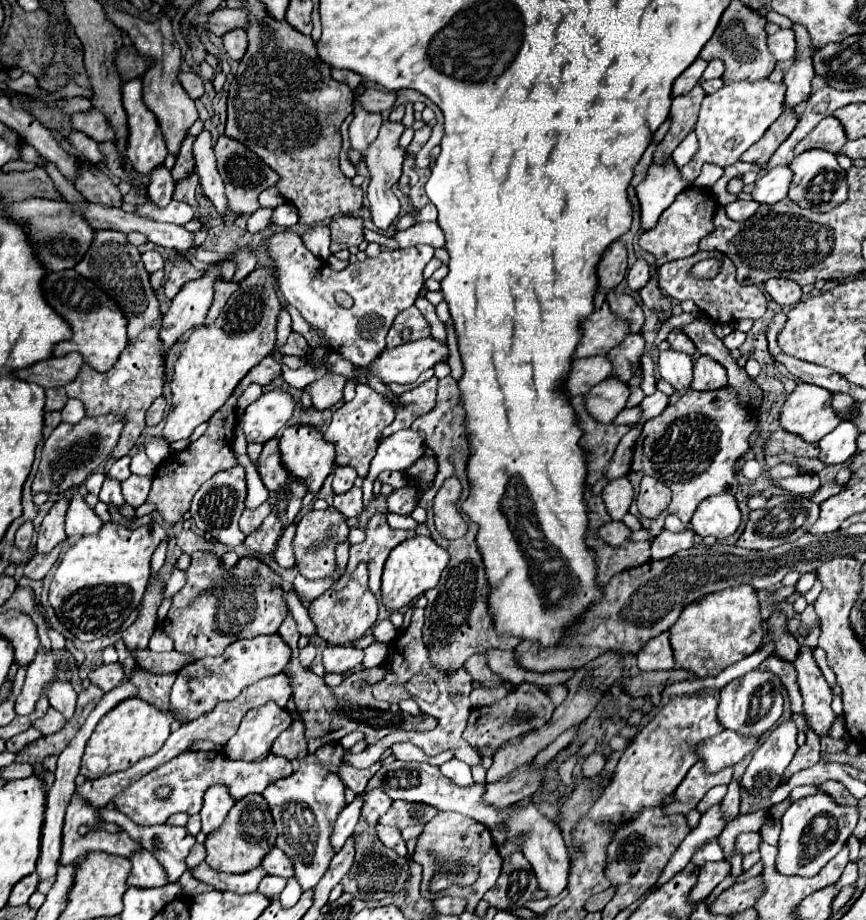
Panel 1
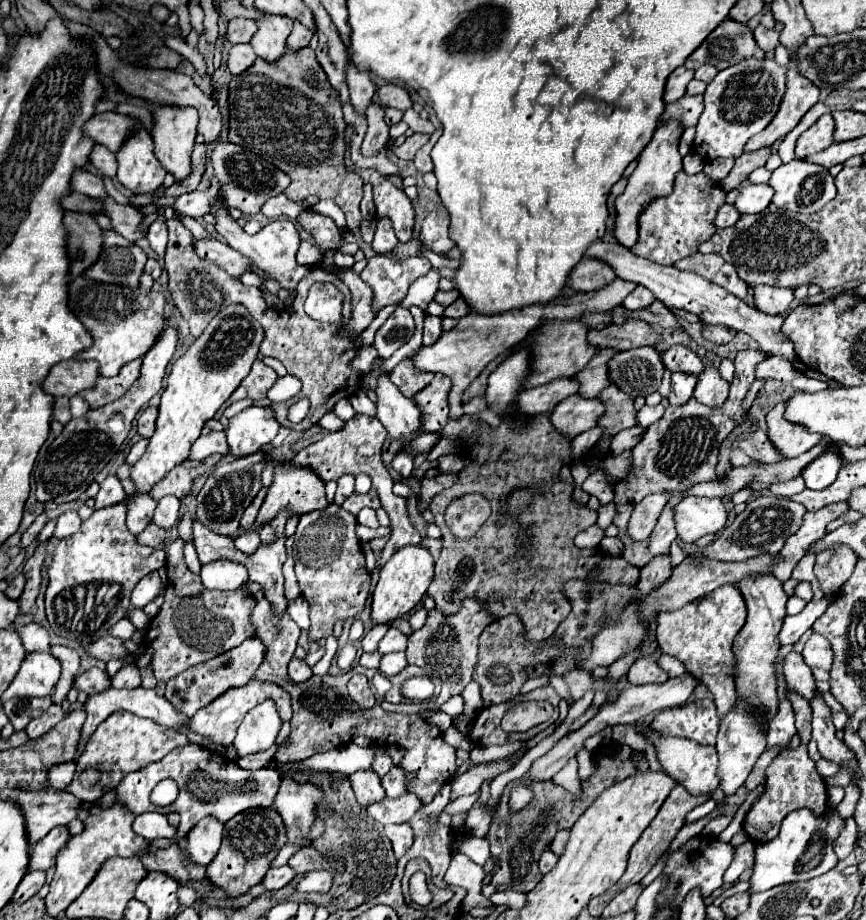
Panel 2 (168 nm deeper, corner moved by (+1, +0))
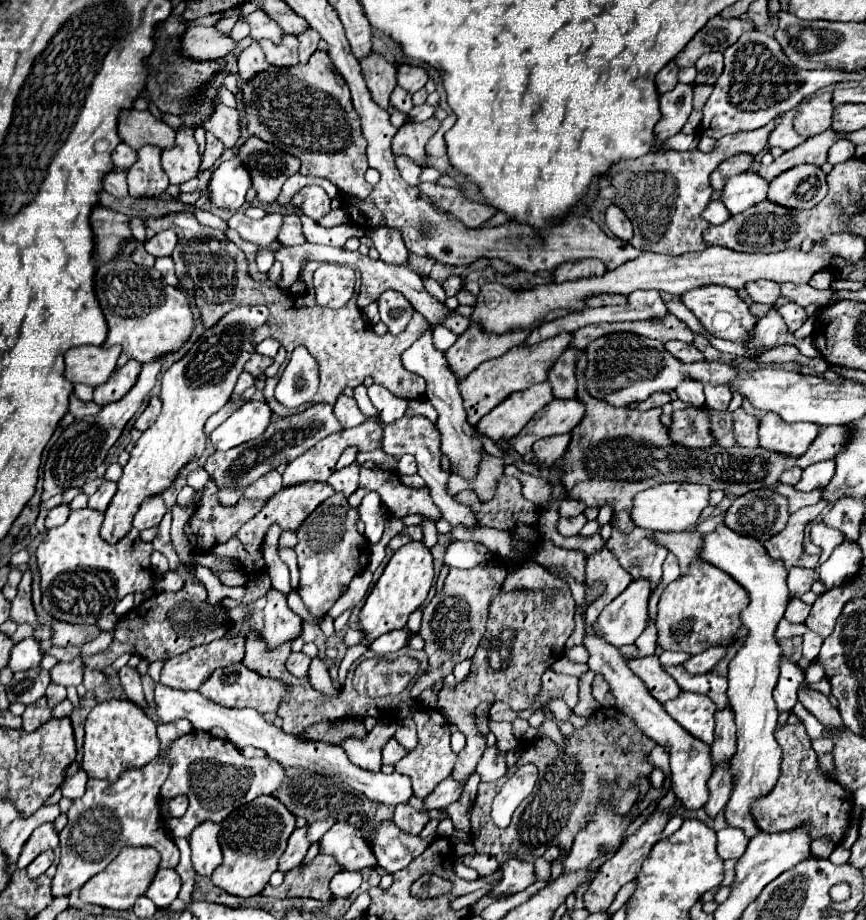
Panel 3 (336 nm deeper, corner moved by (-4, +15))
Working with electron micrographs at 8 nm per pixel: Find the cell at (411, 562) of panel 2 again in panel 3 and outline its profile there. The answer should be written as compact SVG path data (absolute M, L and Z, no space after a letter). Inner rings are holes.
M413 540L401 546L399 550L395 550L359 614L361 630L365 630L367 634L365 642L373 642L385 632L403 628L407 624L409 614L425 602L431 582L433 582L433 556L421 540Z

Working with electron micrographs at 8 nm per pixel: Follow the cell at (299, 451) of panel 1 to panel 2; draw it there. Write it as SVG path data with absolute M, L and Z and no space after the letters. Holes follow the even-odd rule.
M286 461L282 467L274 469L274 483L268 489L268 495L258 511L252 531L260 531L260 527L270 523L280 511L286 511L292 517L292 515L304 515L304 513L324 509L324 507L328 507L328 499L324 495L324 483L320 483L320 479L316 479L316 475L312 475L312 471L296 471L296 467L292 467Z

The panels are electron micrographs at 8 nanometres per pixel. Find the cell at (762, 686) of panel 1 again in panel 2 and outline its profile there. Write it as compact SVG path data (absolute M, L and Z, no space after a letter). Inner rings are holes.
M736 701L736 711L732 711L732 715L726 715L720 723L718 743L716 743L716 751L720 757L716 775L720 777L720 789L726 797L734 795L738 791L738 787L742 787L742 783L750 775L754 763L758 761L758 757L762 755L764 749L766 749L766 731L756 731L756 727L752 727L752 721L748 719L748 715L744 715L744 711L740 711L740 701Z

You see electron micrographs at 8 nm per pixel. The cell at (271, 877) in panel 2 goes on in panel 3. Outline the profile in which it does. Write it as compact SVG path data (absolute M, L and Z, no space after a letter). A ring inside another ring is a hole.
M307 826L305 828L297 828L291 834L291 838L287 842L287 848L285 848L285 852L283 852L281 860L279 860L279 870L281 872L289 872L289 870L297 868L303 862L309 846L311 846L311 842L307 840Z

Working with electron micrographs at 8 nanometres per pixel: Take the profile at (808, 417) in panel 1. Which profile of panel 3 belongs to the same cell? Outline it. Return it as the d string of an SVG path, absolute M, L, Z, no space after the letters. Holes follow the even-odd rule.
M767 412L761 418L759 426L759 446L773 452L801 456L815 440L819 430L821 428L817 424L785 424L781 416L775 416L775 412Z

